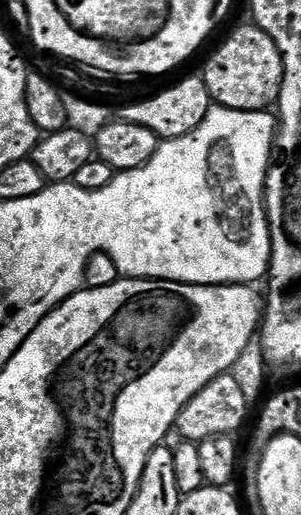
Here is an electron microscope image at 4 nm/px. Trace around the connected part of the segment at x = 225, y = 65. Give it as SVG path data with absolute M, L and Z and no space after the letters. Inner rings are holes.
M256 25L241 27L205 63L203 78L212 102L236 111L264 111L281 96L281 54L275 41Z

